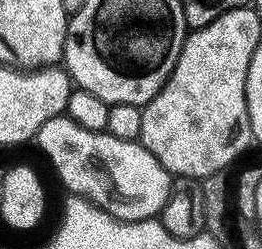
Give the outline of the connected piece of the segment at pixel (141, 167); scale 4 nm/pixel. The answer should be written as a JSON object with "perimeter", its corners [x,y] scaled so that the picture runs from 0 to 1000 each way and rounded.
{"perimeter":[[[260,458],[168,486],[137,546],[137,578],[206,667],[221,719],[252,767],[344,783],[389,847],[443,871],[462,896],[515,896],[603,880],[645,803],[656,707],[580,631],[538,570],[450,562],[393,526],[340,526],[267,478]]]}

